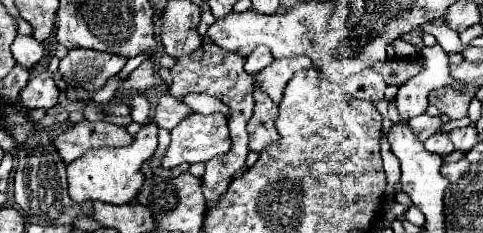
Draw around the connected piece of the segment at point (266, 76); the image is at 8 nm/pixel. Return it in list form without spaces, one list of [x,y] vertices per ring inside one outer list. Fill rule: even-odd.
[[[298,56],[294,60],[274,60],[268,68],[264,68],[256,78],[258,88],[262,92],[266,92],[276,104],[280,104],[282,100],[282,92],[284,86],[288,84],[288,80],[304,68],[312,68],[312,62],[306,56]]]

